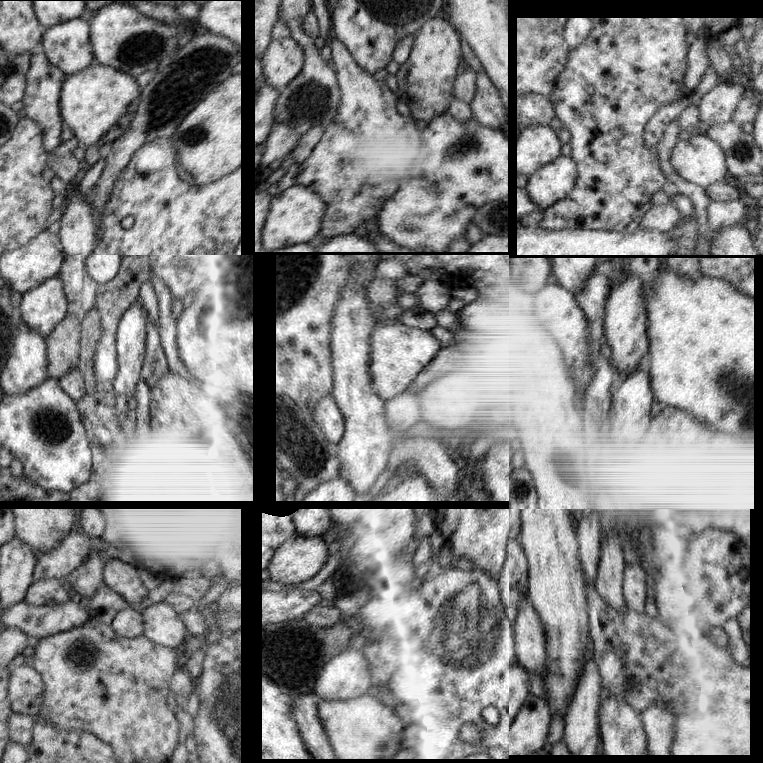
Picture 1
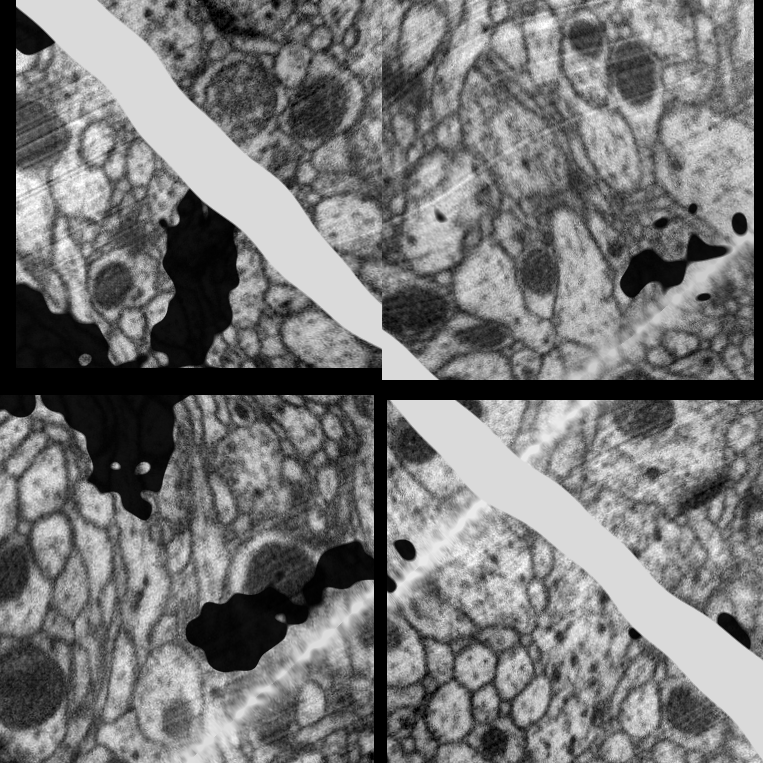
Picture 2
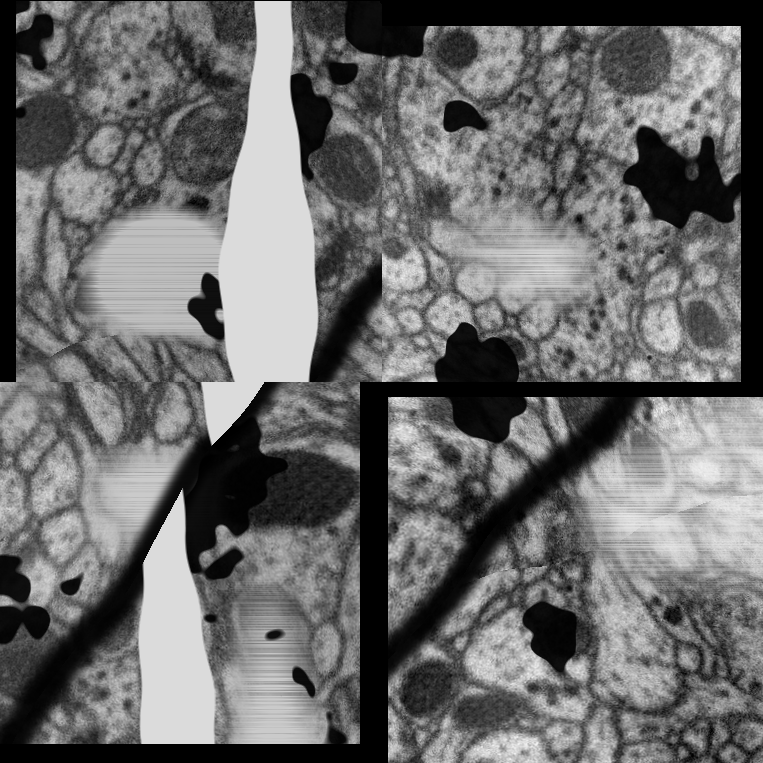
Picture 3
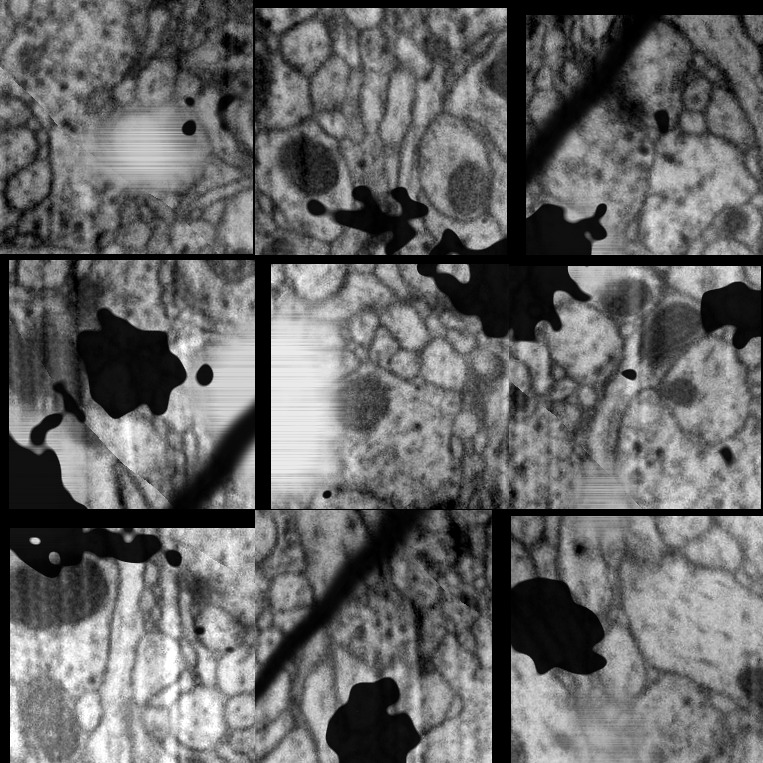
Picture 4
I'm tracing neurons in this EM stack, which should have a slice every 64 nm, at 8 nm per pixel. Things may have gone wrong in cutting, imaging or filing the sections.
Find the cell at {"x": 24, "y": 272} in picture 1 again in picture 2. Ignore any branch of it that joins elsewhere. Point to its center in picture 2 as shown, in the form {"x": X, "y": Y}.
{"x": 43, "y": 488}

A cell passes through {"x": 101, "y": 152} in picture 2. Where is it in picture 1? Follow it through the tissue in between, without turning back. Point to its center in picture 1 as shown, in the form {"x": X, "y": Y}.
{"x": 343, "y": 678}

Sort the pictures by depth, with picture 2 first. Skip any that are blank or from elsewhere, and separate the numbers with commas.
2, 3, 4, 1

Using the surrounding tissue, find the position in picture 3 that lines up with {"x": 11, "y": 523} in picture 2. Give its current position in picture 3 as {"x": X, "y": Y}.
{"x": 25, "y": 510}

